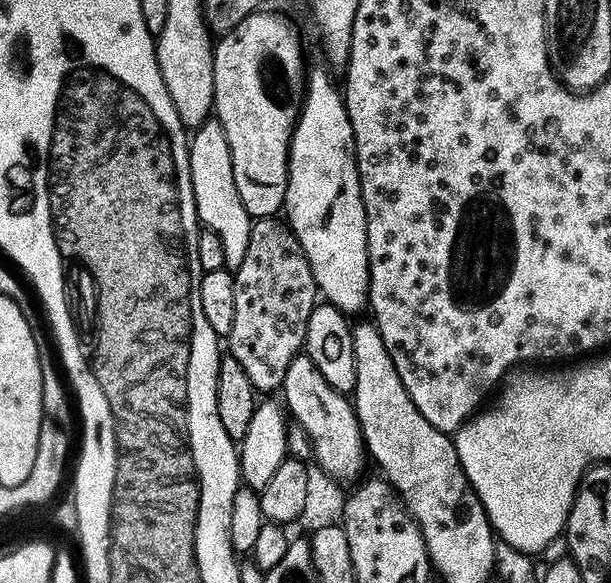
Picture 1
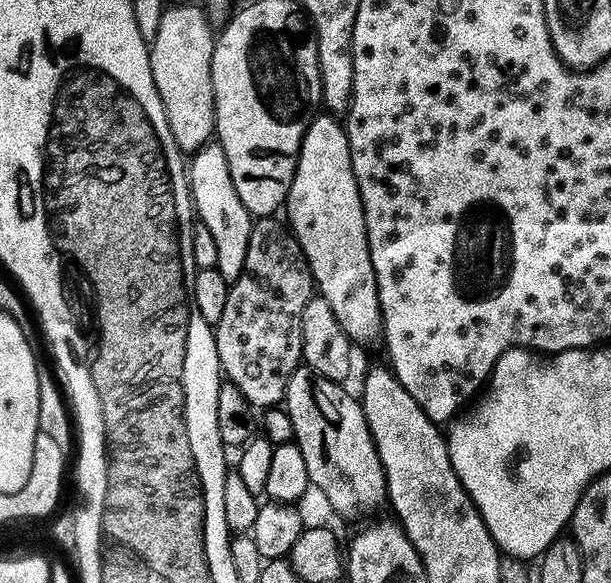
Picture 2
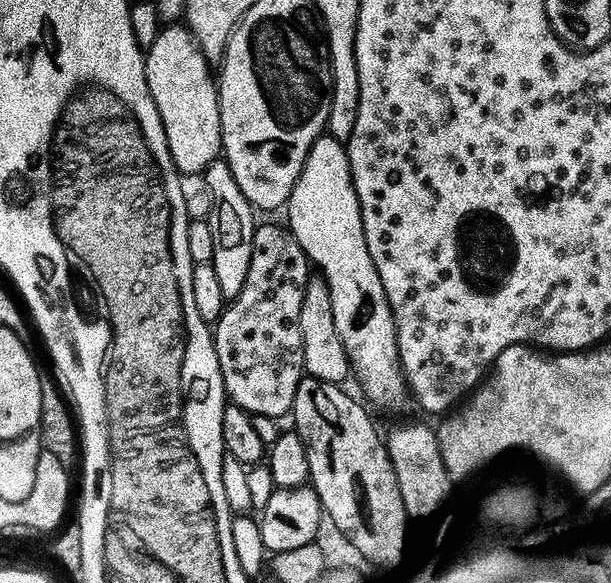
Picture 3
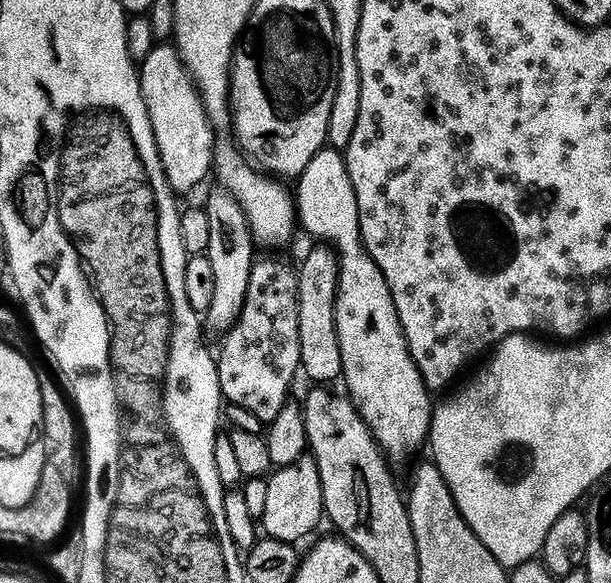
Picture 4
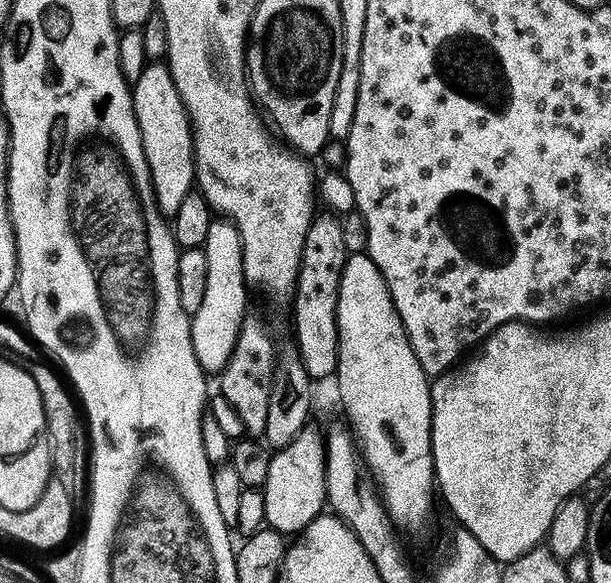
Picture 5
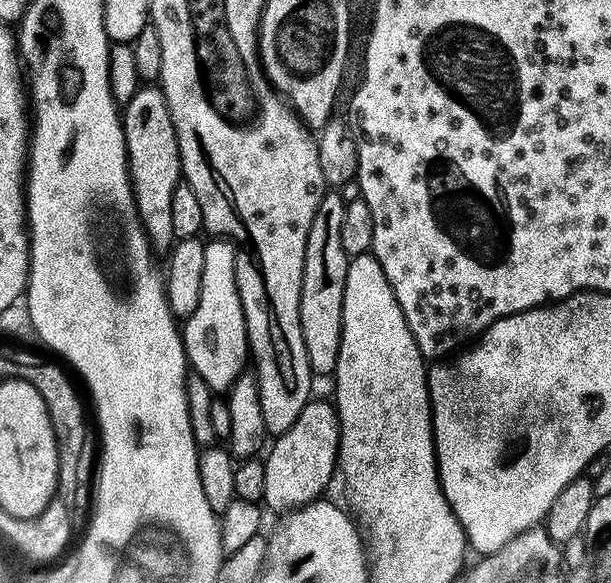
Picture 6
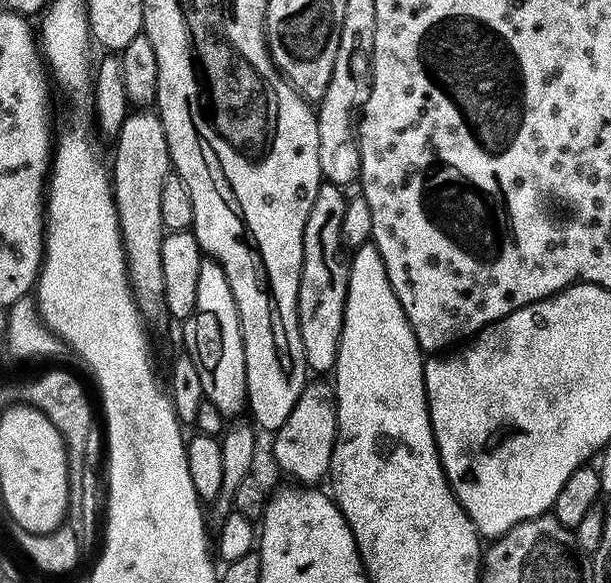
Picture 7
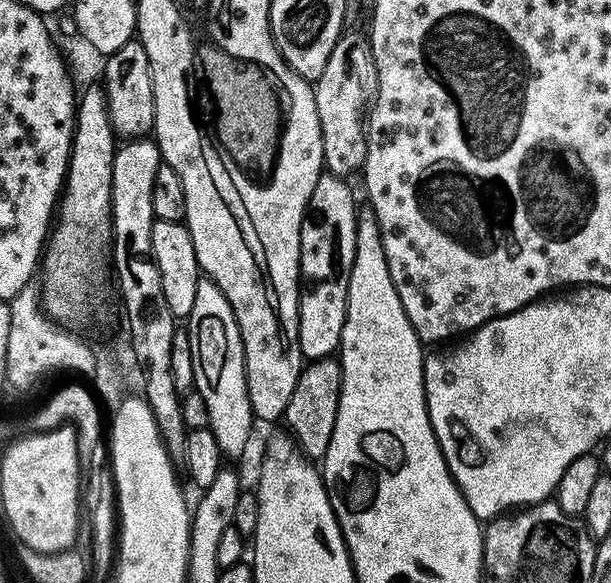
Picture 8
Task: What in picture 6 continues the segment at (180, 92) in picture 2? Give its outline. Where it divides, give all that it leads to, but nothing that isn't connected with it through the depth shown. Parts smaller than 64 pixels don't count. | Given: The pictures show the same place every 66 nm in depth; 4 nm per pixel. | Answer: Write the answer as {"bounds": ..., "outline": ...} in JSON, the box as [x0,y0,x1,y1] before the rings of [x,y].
{"bounds":[122,86,182,249],"outline":[[[141,86],[134,98],[123,105],[122,123],[128,151],[128,174],[132,178],[132,192],[136,195],[140,222],[153,249],[171,249],[174,237],[170,226],[170,202],[174,198],[174,190],[182,183],[182,173],[174,122],[160,87]]]}

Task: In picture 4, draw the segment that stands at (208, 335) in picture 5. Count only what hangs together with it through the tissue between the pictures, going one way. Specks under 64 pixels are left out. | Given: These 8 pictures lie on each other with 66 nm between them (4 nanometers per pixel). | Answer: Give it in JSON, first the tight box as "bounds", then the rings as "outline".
{"bounds":[206,190,254,334],"outline":[[[217,190],[206,203],[210,218],[210,242],[206,255],[210,258],[210,267],[214,273],[214,294],[206,313],[206,324],[223,334],[236,320],[246,298],[246,285],[250,282],[250,266],[254,259],[254,241],[242,206],[229,192]]]}

